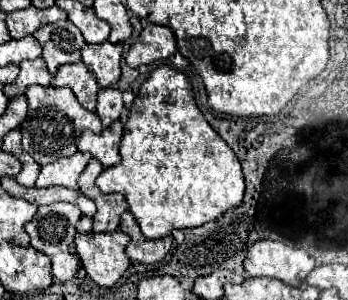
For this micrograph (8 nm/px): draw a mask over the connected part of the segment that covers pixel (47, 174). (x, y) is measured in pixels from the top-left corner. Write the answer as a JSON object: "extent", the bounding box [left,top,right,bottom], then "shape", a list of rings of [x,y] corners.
{"extent":[36,153,90,189],"shape":[[[74,153],[70,157],[62,157],[50,165],[44,165],[36,179],[36,187],[60,185],[68,189],[78,189],[78,177],[90,159],[90,153]]]}

